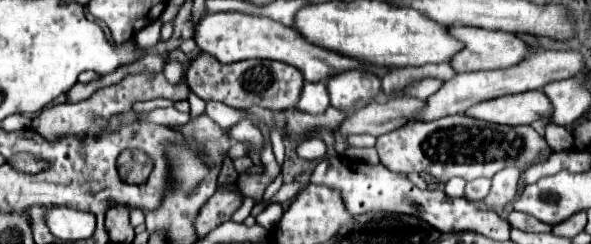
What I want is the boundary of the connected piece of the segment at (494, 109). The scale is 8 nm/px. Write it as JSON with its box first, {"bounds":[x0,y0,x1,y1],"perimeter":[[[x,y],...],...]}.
{"bounds":[468,91,552,125],"perimeter":[[[526,91],[518,95],[504,95],[468,109],[470,117],[500,123],[500,125],[532,125],[546,119],[552,123],[552,101],[542,91]]]}

